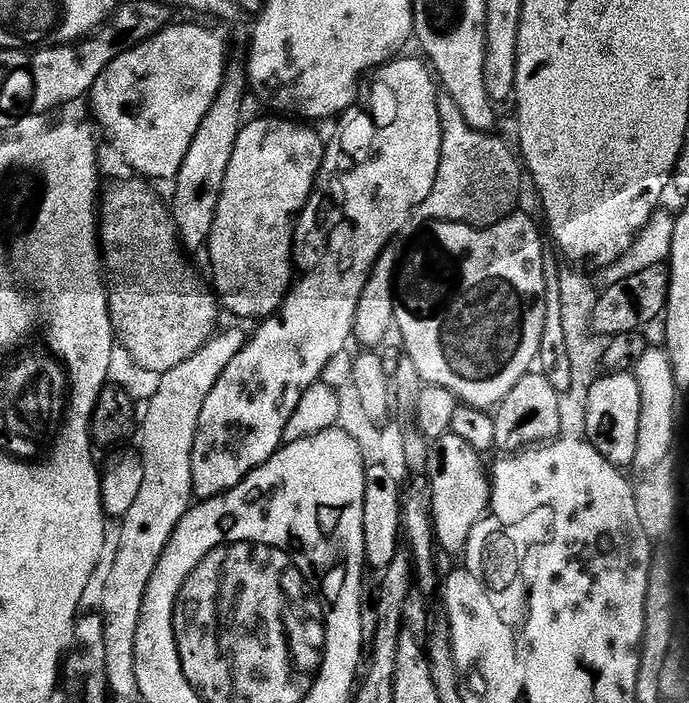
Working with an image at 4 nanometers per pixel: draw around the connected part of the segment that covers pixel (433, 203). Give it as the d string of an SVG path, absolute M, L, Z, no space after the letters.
M447 98L438 99L438 114L440 115L440 125L442 126L442 154L440 155L440 165L438 166L438 178L434 182L434 190L430 190L430 198L426 198L426 202L422 202L422 206L416 209L414 216L420 222L427 222L430 218L447 218L448 220L472 220L472 224L492 224L492 220L502 222L508 216L513 215L517 211L516 199L520 196L520 172L522 176L522 164L518 159L517 153L508 149L508 144L504 140L499 140L496 134L487 132L479 132L474 130L466 122L466 118L462 118L462 110L458 110L458 106L454 106L454 102Z

